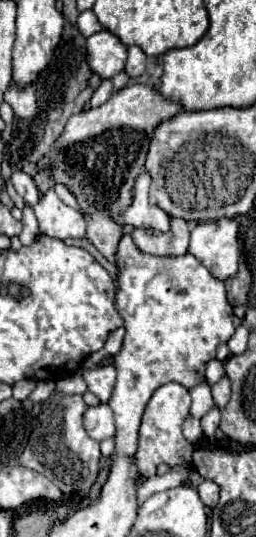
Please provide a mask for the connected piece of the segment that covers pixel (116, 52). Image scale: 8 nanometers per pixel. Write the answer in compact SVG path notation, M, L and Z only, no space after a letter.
M107 29L93 33L87 39L87 63L91 71L99 73L103 79L109 79L125 69L127 47L117 35Z

